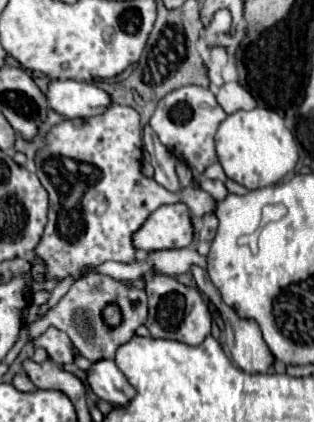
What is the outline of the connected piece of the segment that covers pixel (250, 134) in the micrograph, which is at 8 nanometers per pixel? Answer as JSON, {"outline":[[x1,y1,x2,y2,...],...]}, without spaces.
{"outline":[[268,108,240,110,230,114,216,132,216,152,226,176,248,190,258,190,272,186,294,172,298,162,298,150,292,132,286,128,284,120]]}

